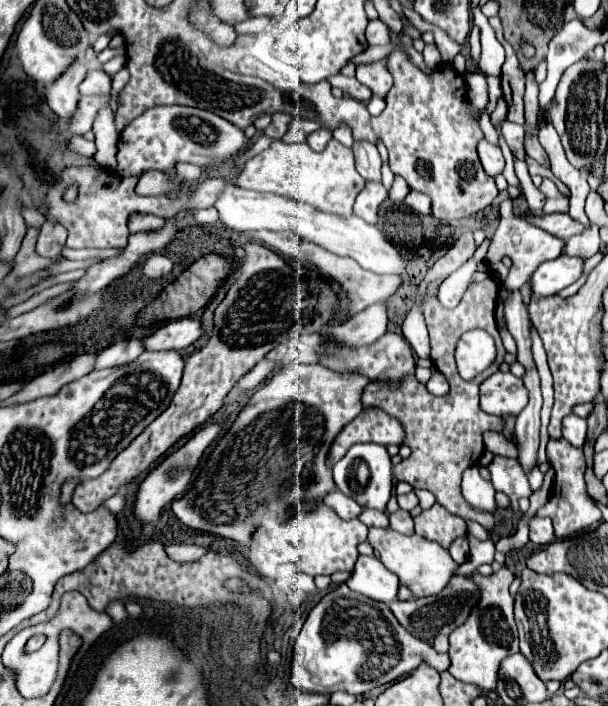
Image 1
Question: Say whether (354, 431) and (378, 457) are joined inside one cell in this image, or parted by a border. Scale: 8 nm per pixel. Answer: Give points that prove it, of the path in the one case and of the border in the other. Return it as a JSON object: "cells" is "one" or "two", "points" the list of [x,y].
{"cells":"two","points":[[332,468],[346,455],[350,447],[358,443],[377,443],[386,446]]}

